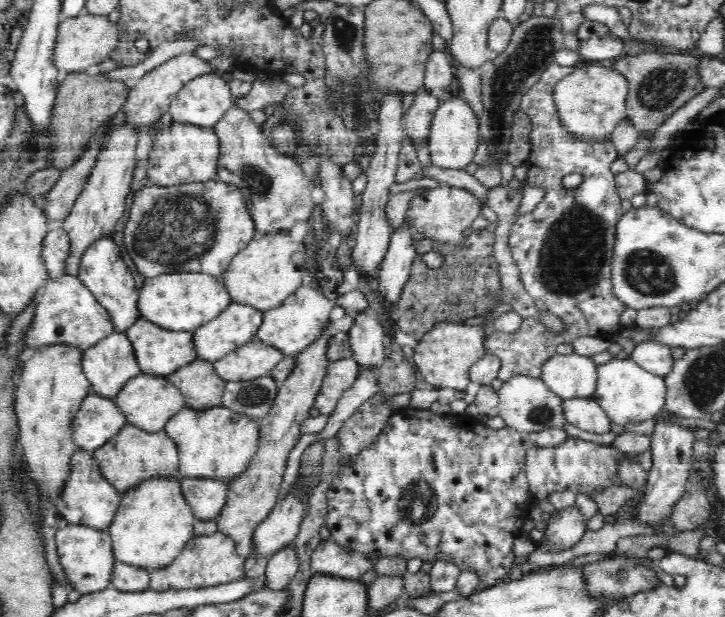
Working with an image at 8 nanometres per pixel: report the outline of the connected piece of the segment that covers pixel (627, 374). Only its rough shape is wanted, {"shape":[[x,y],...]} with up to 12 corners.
{"shape":[[631,357],[598,366],[592,398],[620,426],[665,408],[663,376]]}

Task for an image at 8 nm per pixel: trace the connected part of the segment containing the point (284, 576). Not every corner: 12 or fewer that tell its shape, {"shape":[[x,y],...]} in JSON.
{"shape":[[294,541],[269,558],[266,589],[284,591],[299,570]]}

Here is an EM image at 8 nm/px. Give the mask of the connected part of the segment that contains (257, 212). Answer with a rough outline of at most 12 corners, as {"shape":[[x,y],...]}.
{"shape":[[232,107],[214,178],[240,187],[257,233],[302,227],[315,183]]}

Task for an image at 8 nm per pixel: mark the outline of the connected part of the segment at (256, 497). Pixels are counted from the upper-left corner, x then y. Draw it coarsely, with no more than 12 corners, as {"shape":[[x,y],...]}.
{"shape":[[331,323],[298,353],[259,423],[249,468],[229,481],[217,530],[240,556],[278,502],[330,364]]}

